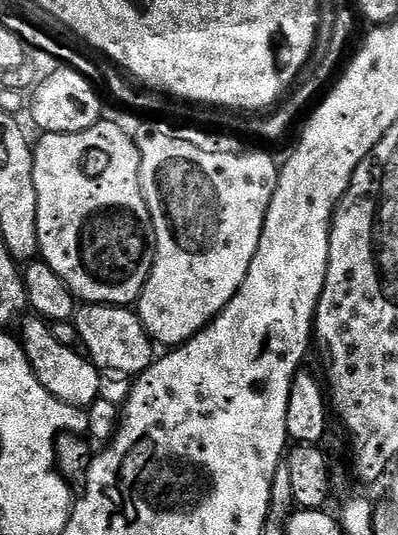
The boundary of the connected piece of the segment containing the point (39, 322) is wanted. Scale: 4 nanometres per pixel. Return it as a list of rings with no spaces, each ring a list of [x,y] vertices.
[[[28,316],[23,319],[24,331],[18,334],[19,341],[24,348],[30,368],[34,376],[58,400],[71,406],[87,408],[101,397],[100,378],[102,371],[98,369],[79,349],[58,344],[52,335],[52,327],[42,318]]]

